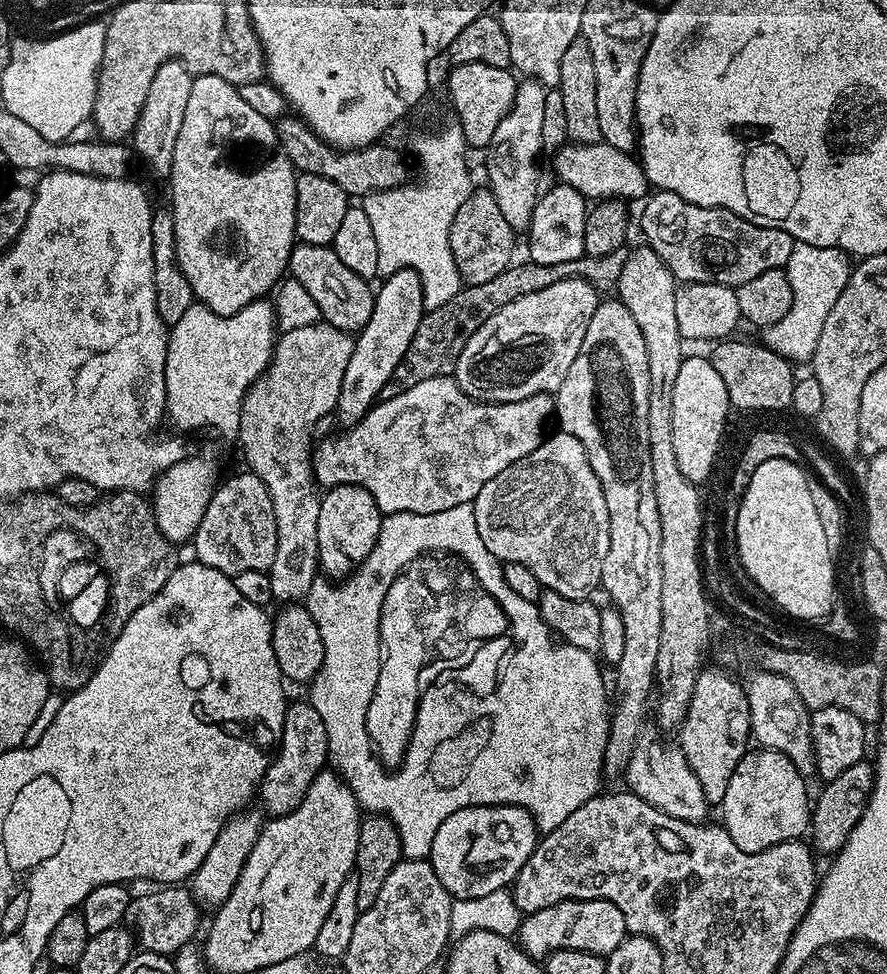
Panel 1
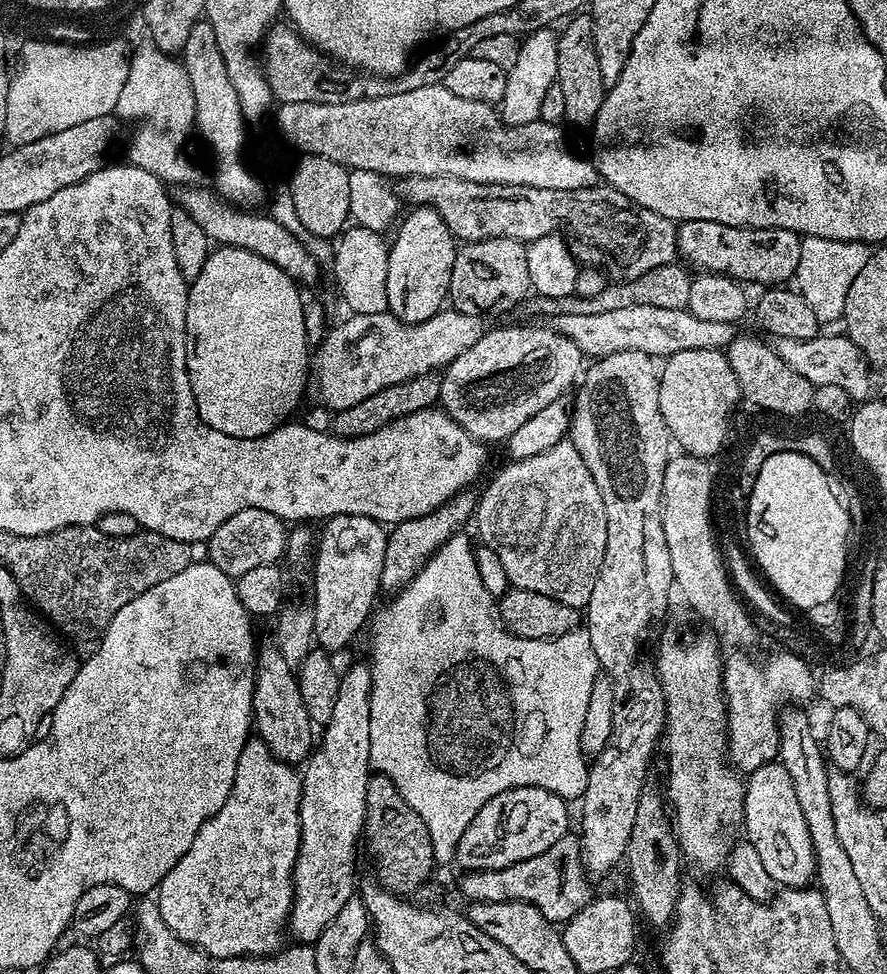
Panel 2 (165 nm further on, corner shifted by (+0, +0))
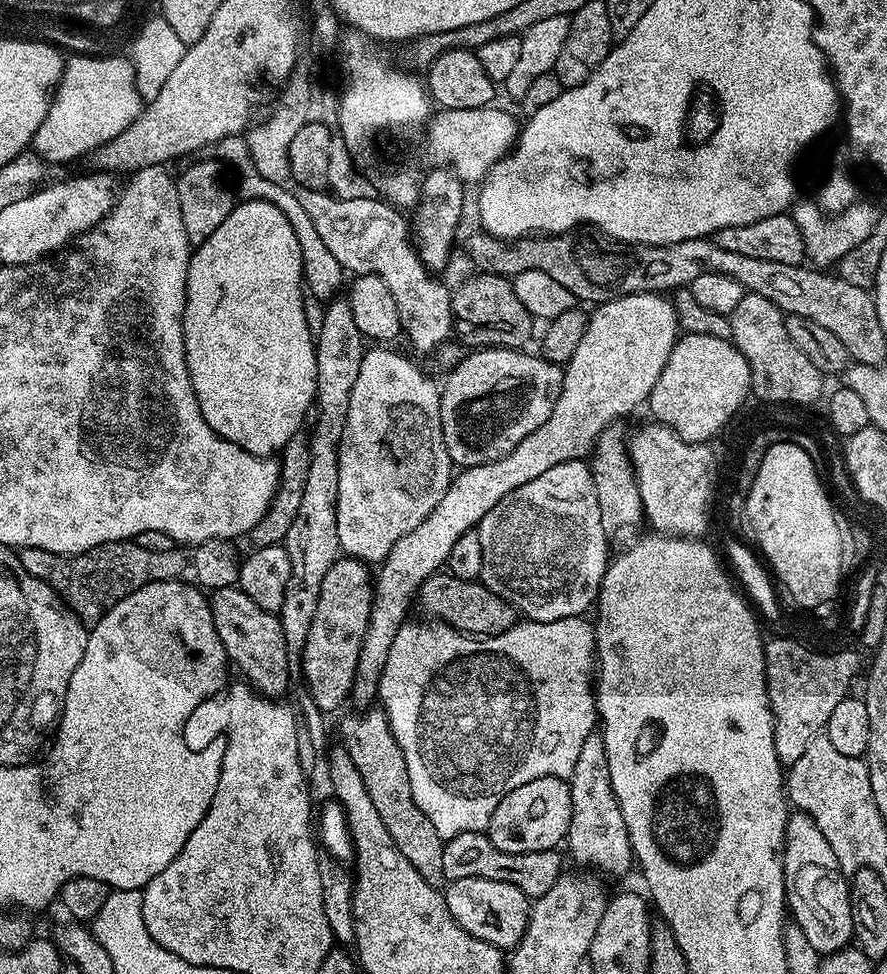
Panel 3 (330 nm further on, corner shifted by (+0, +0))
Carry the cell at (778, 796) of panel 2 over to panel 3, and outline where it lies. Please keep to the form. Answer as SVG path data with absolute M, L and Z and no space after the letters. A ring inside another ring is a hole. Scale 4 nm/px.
M796 810L789 815L788 825L784 827L784 895L786 908L791 919L806 934L807 942L819 954L838 952L849 947L853 939L851 920L851 898L849 896L849 877L838 866L838 858L834 858L834 850L830 850L830 842L822 838L822 830L805 812Z

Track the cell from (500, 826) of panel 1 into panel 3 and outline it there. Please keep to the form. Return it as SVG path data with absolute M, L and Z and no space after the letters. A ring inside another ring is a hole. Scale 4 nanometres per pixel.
M556 776L534 778L534 782L526 782L507 792L494 805L486 835L498 850L506 850L510 854L556 848L559 840L561 843L568 835L571 813L567 780L559 780Z

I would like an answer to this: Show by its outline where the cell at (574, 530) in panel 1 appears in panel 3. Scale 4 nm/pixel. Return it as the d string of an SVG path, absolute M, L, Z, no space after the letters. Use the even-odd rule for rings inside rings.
M571 460L553 466L538 478L518 486L498 506L481 518L478 525L482 542L482 570L479 583L511 604L524 620L558 622L562 618L584 616L600 595L600 583L608 568L609 533L602 526L598 510L598 490L594 490L592 469L584 460Z

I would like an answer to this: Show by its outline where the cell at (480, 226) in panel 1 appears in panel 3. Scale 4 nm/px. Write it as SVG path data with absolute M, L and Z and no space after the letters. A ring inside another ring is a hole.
M481 271L480 276L472 276L460 289L452 292L452 318L457 325L465 324L472 328L468 336L476 346L493 348L523 349L524 344L532 336L533 316L526 306L518 302L518 294L514 294L509 277L495 276L493 272Z

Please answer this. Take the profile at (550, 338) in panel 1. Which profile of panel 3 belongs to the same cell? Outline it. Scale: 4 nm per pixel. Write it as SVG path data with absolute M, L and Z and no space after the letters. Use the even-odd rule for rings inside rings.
M480 346L469 356L461 355L457 359L452 372L445 378L440 388L440 421L442 434L446 442L446 450L450 454L453 465L457 469L482 466L486 462L494 462L522 442L526 434L538 430L546 418L554 410L554 402L558 402L562 382L564 381L564 368L545 360L543 355L531 356L528 350L514 348L493 348Z

